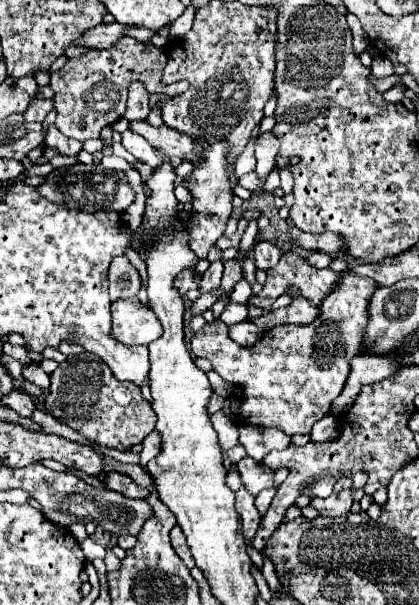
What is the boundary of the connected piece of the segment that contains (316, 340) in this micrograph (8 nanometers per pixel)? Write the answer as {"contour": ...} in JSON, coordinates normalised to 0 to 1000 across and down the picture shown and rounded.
{"contour":[[[819,446],[809,456],[809,469],[771,493],[766,519],[742,536],[656,539],[594,575],[561,569],[523,526],[465,549],[456,582],[494,592],[532,628],[575,638],[575,648],[561,651],[575,661],[570,691],[580,698],[661,707],[690,721],[737,717],[742,704],[785,681],[790,664],[814,651],[838,595],[871,579],[866,549],[881,532],[881,496],[905,469],[842,446]]]}

